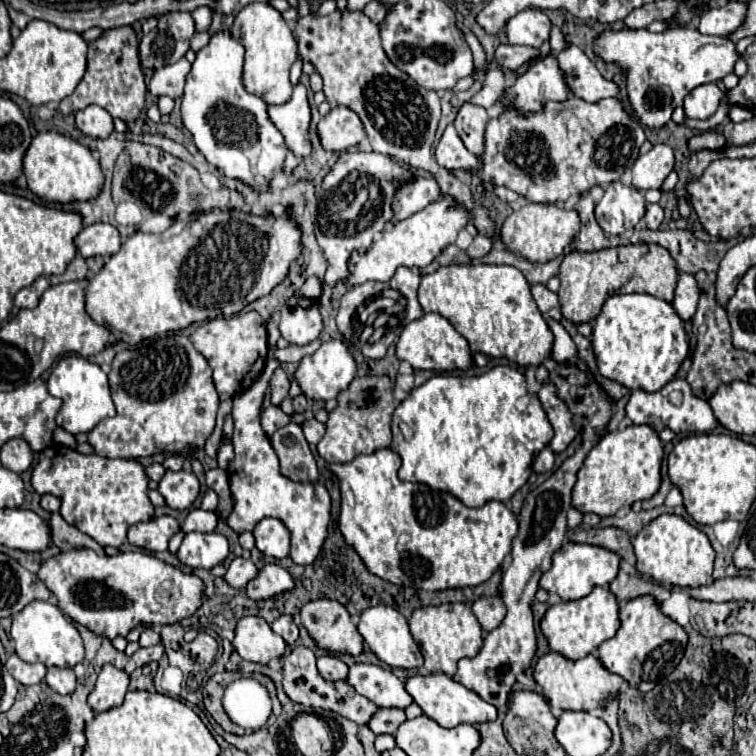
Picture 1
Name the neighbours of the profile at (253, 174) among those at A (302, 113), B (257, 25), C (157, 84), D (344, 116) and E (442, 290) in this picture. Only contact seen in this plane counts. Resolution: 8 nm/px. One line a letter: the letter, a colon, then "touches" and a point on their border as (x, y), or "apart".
A: touches (277, 127)
B: touches (242, 70)
C: touches (185, 80)
D: apart
E: apart

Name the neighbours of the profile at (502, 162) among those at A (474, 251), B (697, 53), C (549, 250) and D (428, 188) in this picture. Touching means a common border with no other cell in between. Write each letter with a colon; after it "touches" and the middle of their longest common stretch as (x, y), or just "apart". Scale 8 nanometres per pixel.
A: apart
B: touches (640, 123)
C: touches (545, 202)
D: apart

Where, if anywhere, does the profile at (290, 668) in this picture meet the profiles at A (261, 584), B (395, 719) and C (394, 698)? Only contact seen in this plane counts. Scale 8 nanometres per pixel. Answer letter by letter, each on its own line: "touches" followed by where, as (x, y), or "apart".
A: apart
B: touches (372, 715)
C: touches (360, 693)

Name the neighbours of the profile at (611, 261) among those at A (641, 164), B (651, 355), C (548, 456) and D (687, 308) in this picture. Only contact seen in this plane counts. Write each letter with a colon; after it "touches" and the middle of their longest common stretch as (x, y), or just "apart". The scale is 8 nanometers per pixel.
A: apart
B: touches (630, 292)
C: apart
D: touches (675, 287)

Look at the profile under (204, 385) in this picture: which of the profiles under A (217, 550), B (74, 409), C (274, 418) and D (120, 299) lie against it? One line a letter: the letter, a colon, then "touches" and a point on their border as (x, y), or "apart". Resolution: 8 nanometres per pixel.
A: apart
B: touches (113, 403)
C: apart
D: touches (166, 333)

